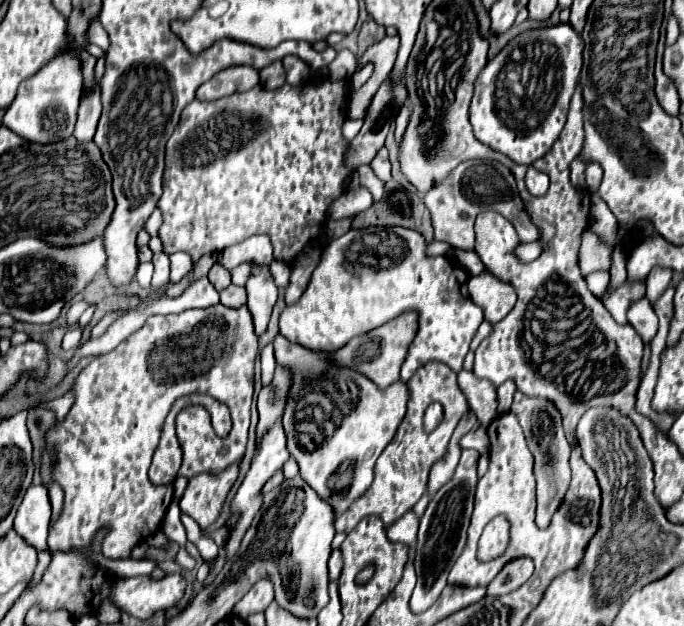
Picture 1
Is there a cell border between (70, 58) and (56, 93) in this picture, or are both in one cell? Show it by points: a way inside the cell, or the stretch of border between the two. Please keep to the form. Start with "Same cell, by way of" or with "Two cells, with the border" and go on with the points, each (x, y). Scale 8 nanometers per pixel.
Same cell, by way of (69, 79)

